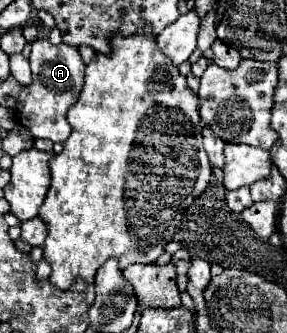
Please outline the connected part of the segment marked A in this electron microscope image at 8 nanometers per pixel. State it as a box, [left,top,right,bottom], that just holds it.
[17,38,85,142]

